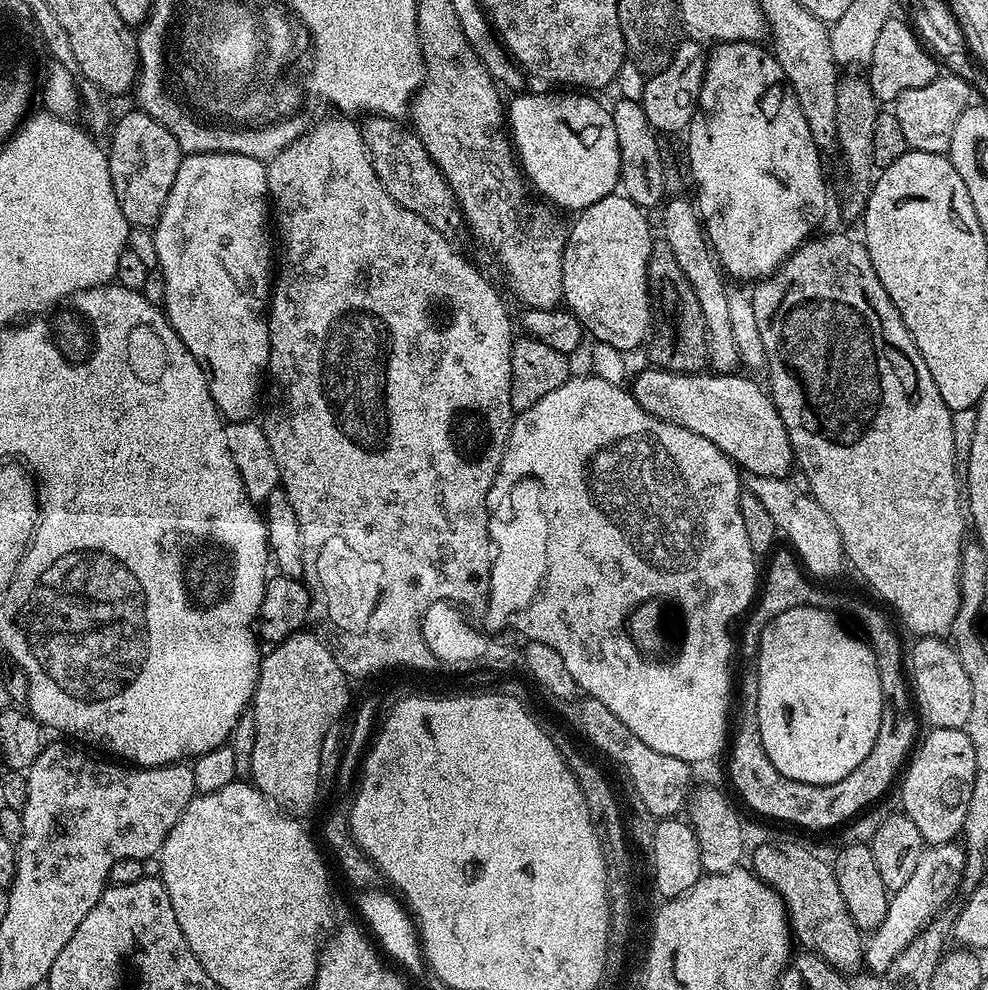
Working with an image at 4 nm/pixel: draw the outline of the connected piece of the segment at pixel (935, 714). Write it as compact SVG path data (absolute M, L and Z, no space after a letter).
M921 636L915 641L912 652L910 648L910 684L914 689L914 704L919 715L928 723L929 729L964 728L970 718L971 691L970 677L962 666L961 659L947 639L938 636Z

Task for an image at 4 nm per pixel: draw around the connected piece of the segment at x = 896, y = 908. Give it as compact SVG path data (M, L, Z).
M959 843L929 844L918 858L918 866L914 874L902 886L902 890L891 893L886 910L886 918L882 918L882 926L867 937L864 946L863 967L875 974L882 974L898 958L914 938L929 924L935 916L949 907L948 903L956 896L956 891L964 884L964 854Z

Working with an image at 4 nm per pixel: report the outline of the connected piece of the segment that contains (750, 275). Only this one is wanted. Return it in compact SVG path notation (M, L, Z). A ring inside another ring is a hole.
M729 40L715 45L716 48L707 53L704 66L704 81L700 87L700 102L686 129L688 136L688 164L692 167L692 180L696 183L695 203L698 205L700 218L704 226L704 235L708 237L708 243L715 259L721 269L729 277L736 280L752 280L759 282L768 279L782 267L788 257L798 251L817 231L816 227L824 220L828 212L828 184L824 181L824 168L820 165L821 149L816 147L810 126L806 122L806 114L802 114L802 106L798 106L798 98L794 90L788 84L786 74L782 66L776 60L771 51L768 52L759 43L751 40Z

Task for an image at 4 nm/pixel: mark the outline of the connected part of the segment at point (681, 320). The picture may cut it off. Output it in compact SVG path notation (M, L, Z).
M662 238L657 239L652 246L652 257L648 263L648 282L649 285L656 286L659 280L668 280L660 288L660 300L658 296L658 304L665 308L672 315L673 328L664 324L660 328L660 332L664 336L668 336L673 332L676 337L672 340L672 348L652 348L648 352L648 356L653 365L657 368L663 368L666 372L690 372L700 374L705 371L706 365L709 363L708 358L708 333L704 330L704 321L700 319L700 310L696 307L696 295L694 290L689 286L688 280L682 274L682 266L678 266L678 258L674 258L674 254L670 250L670 246Z

